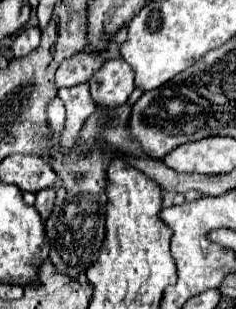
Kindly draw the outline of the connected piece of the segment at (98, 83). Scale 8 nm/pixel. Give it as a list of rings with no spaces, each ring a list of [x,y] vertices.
[[[125,59],[105,61],[89,79],[91,97],[99,107],[119,107],[133,93],[133,69]]]

